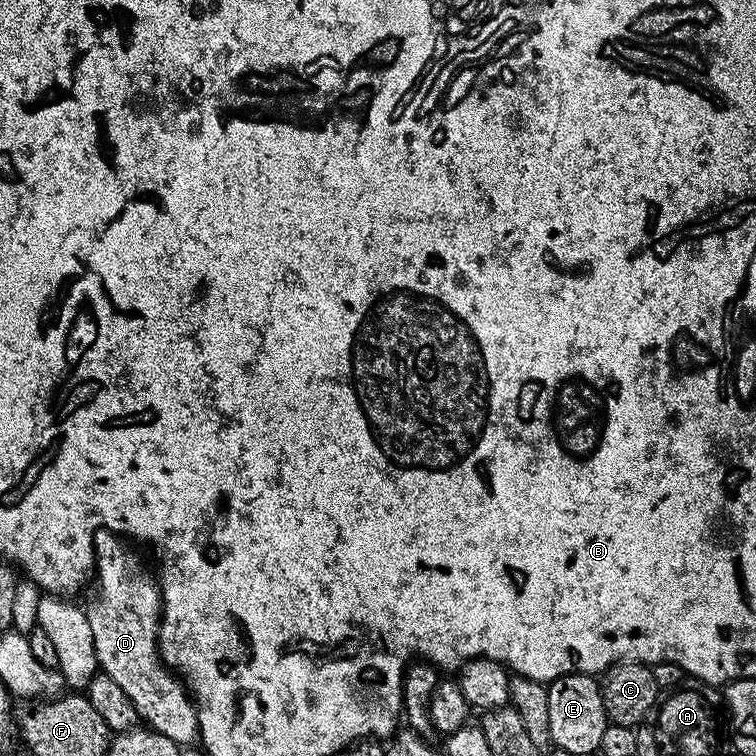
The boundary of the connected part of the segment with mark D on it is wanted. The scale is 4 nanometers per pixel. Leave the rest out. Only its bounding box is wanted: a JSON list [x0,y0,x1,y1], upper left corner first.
[86,531,199,745]

